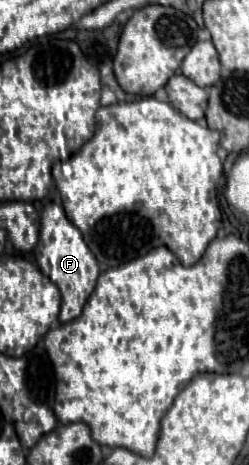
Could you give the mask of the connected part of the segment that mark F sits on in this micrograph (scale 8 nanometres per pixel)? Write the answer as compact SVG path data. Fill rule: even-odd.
M54 204L46 206L46 210L42 212L42 226L39 229L36 263L40 270L60 288L60 294L62 294L60 322L66 324L82 314L82 308L96 286L100 268L94 254L82 240L80 230L74 224L70 224L70 220L66 218L60 206L54 206Z

